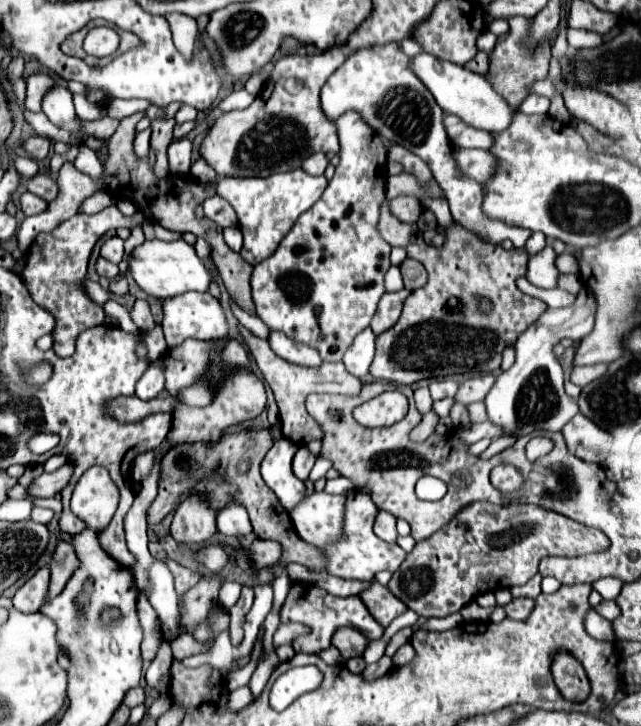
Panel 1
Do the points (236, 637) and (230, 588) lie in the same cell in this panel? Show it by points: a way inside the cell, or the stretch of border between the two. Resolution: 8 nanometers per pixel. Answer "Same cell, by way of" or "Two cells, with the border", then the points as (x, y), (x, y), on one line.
Two cells, with the border (227, 612), (239, 600), (242, 591), (242, 586)

